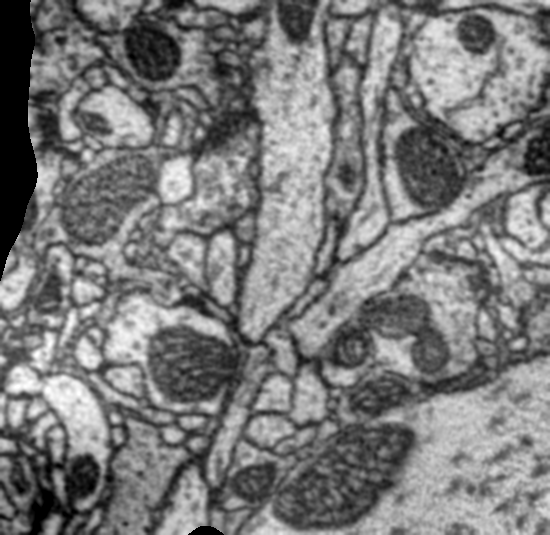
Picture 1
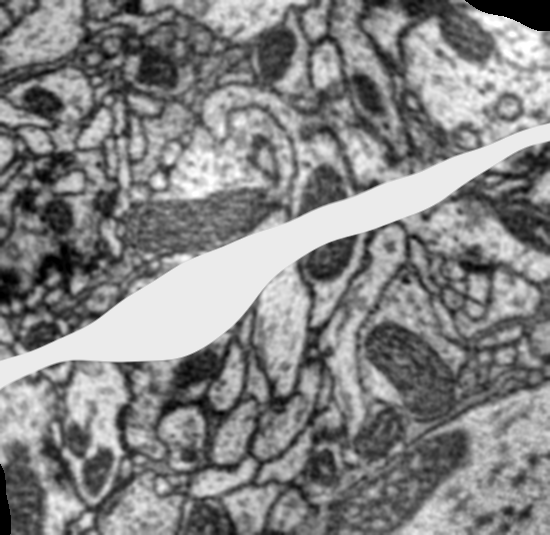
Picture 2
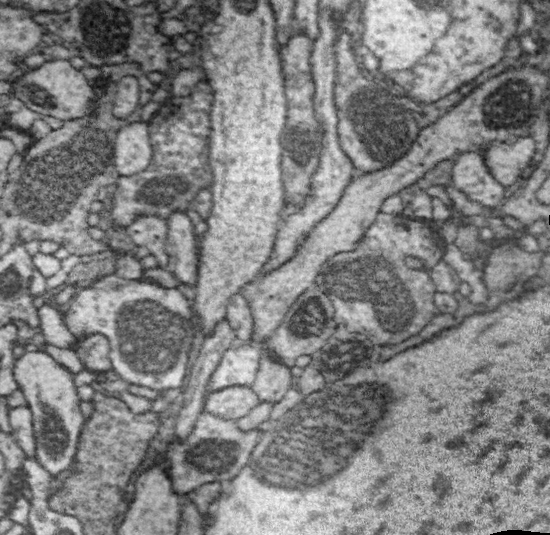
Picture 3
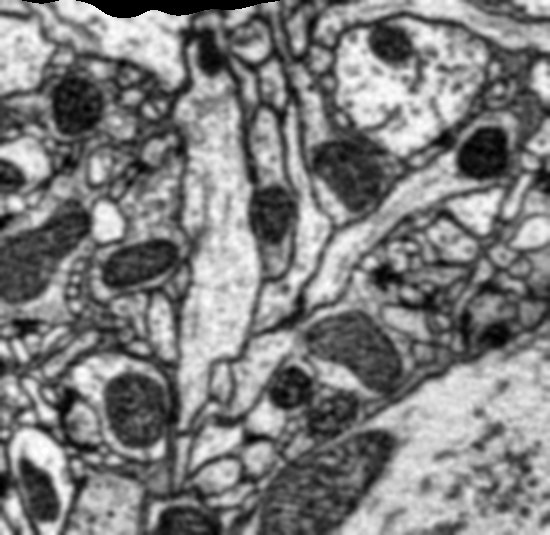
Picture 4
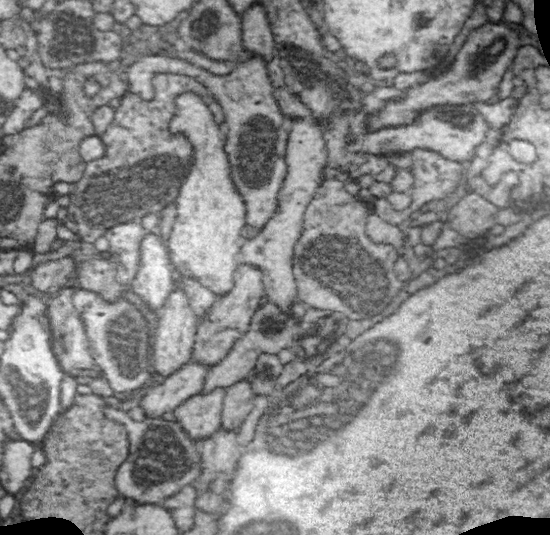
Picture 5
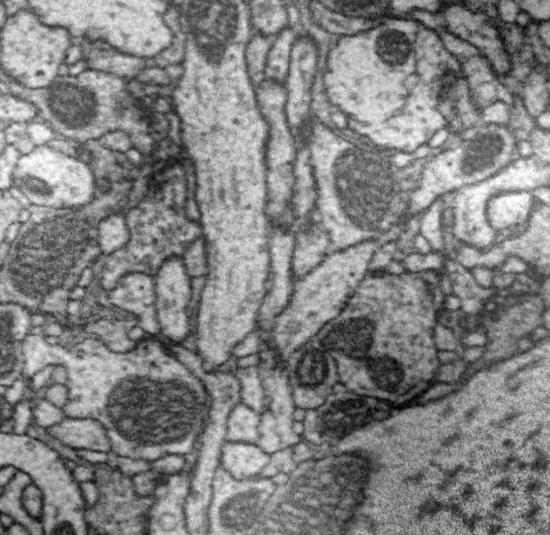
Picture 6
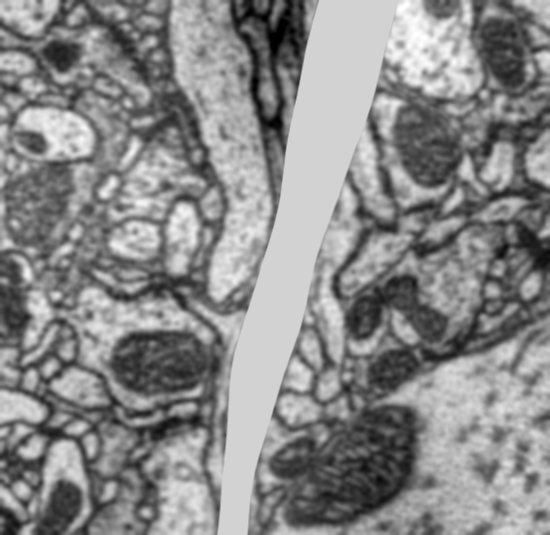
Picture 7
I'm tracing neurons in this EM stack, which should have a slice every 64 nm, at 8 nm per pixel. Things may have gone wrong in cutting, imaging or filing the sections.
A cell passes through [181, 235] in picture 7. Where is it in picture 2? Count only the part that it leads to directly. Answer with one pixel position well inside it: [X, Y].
[227, 389]

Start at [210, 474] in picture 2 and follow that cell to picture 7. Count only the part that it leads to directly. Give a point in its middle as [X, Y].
[300, 377]

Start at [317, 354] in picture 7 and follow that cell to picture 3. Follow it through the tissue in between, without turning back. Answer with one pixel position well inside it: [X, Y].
[240, 317]

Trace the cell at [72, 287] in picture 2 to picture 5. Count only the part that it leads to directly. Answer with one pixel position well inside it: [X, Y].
[24, 262]

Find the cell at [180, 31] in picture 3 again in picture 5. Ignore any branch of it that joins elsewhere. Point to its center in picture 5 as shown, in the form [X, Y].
[105, 22]

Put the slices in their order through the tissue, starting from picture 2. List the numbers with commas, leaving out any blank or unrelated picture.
2, 5, 4, 3, 1, 6, 7

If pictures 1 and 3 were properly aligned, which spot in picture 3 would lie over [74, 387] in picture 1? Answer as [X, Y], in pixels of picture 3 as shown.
[40, 364]

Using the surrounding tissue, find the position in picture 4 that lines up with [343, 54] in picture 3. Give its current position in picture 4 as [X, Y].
[313, 114]

